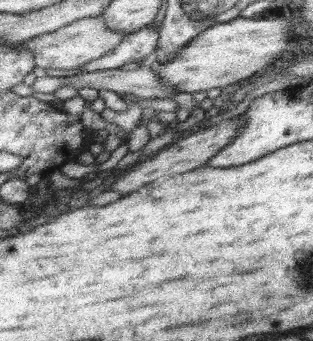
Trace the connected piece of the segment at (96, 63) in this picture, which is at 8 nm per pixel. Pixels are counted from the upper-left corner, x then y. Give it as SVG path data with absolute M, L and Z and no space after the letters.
M147 25L145 28L125 35L125 39L119 43L109 54L91 60L81 68L81 72L95 72L105 69L118 69L131 62L139 62L149 54L155 54L159 44L160 28Z

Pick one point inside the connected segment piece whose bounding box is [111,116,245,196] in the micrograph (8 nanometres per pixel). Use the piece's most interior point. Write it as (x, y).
(194, 149)

